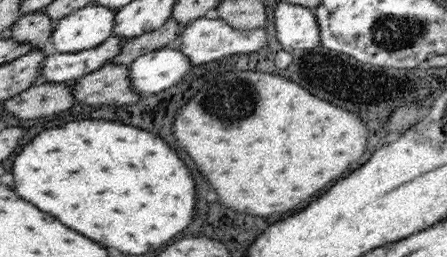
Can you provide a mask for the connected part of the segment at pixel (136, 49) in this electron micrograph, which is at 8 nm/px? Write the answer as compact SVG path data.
M168 19L160 28L141 34L140 36L120 41L118 49L120 52L116 56L112 56L108 62L129 65L134 62L135 58L148 54L149 52L161 49L168 42L178 38L183 25L178 23L176 19Z

